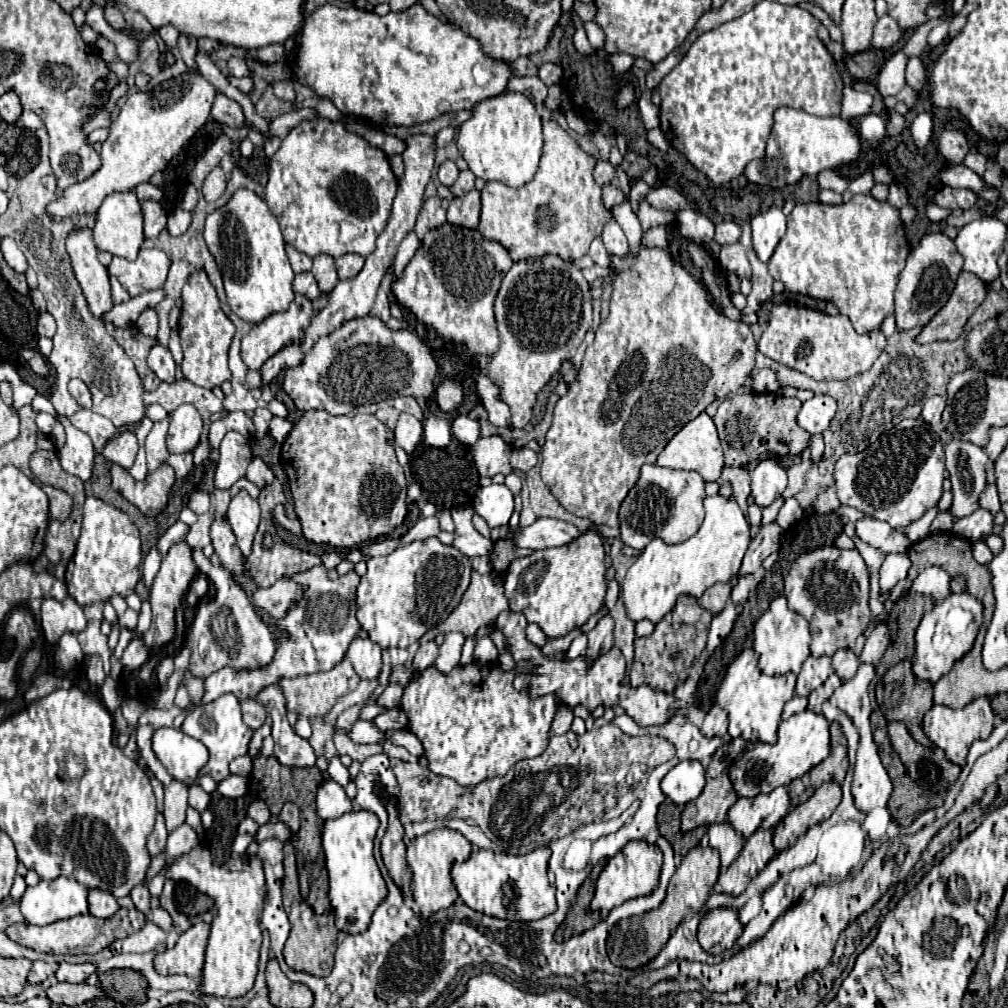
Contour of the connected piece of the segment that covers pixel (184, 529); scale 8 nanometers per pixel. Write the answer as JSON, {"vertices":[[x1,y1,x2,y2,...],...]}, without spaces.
{"vertices":[[177,521,177,523,175,523,175,525,171,525,171,527,163,533,163,537,159,539,159,543,157,543,159,551,165,555,165,553,169,551,169,547,171,547,171,545,175,545,175,543,179,543,179,541,183,541,187,533,189,533,189,527,187,527,185,523]]}

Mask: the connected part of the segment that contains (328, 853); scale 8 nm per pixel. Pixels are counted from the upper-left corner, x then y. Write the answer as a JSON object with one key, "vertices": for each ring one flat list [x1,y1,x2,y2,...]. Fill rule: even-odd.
{"vertices":[[349,811,337,819,327,819,321,829,325,867,329,873,329,901,335,915,335,927,345,933,363,933,377,905,385,899,387,887,373,859,373,839,379,819,371,811]]}

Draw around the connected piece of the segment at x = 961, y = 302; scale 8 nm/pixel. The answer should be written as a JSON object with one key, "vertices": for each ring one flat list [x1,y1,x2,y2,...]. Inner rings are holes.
{"vertices":[[963,271,955,283,949,301,927,323,927,327,923,327,917,341,919,343,955,341,963,333,973,311,983,303,985,295,987,295,985,283,979,281,975,275]]}

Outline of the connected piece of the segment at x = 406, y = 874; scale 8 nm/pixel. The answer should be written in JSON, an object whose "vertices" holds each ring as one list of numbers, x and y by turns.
{"vertices":[[387,803,387,813,389,813,389,827,387,827,385,837,381,839,383,863,385,863,391,879,403,891,403,895,411,897,411,869,407,865,407,859,405,859,403,825,399,821,399,811,395,805]]}

